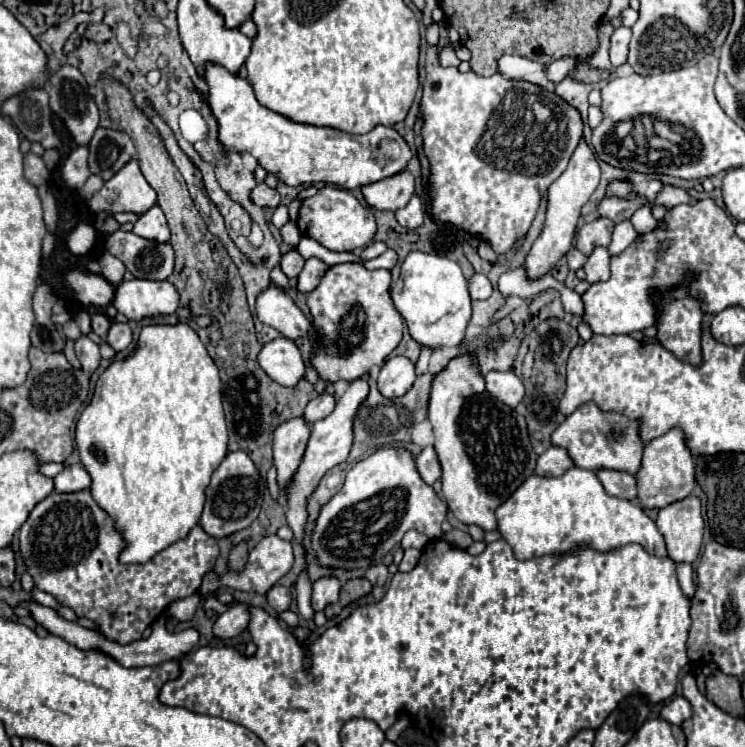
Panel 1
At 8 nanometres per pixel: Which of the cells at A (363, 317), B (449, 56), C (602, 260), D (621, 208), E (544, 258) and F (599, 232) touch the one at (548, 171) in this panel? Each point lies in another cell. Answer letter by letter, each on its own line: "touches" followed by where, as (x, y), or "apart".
A: apart
B: touches (444, 66)
C: apart
D: apart
E: touches (564, 170)
F: apart

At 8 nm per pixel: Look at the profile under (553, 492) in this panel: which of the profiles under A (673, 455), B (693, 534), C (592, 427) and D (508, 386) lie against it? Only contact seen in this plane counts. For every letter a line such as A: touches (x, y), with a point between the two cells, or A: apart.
A: touches (641, 505)
B: touches (662, 537)
C: touches (585, 468)
D: apart

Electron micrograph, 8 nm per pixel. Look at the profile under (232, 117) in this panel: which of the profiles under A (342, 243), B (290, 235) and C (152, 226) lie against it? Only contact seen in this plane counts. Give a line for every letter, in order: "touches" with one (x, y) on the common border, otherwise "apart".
A: touches (337, 186)
B: apart
C: apart

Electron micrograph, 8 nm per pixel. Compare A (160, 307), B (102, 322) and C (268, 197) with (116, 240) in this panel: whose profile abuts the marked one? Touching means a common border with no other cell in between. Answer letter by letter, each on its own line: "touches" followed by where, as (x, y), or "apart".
A: touches (151, 279)
B: apart
C: apart

